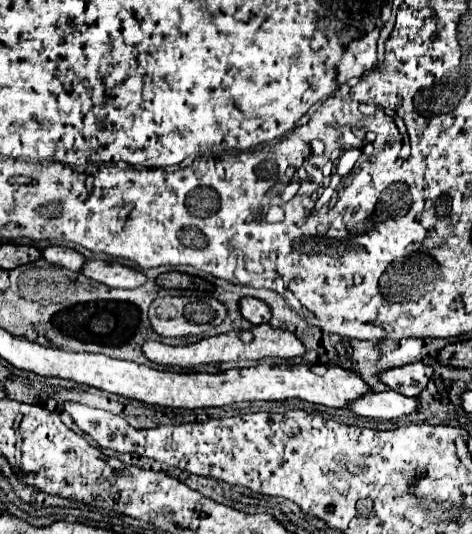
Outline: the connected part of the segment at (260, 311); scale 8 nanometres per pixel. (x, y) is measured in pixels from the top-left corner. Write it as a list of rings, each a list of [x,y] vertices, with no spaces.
[[[242,297],[240,299],[240,313],[242,313],[244,319],[248,319],[254,325],[268,323],[270,317],[272,317],[270,307],[264,301],[254,299],[254,297]]]

